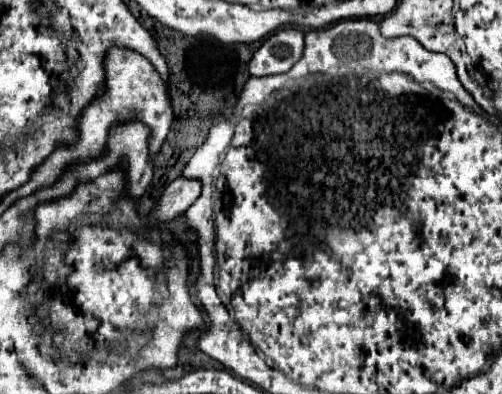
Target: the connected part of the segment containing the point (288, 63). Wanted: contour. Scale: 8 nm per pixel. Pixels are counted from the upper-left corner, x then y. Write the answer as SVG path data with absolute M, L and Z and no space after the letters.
M286 28L270 36L252 56L250 74L270 76L288 72L304 52L304 32L296 28Z

